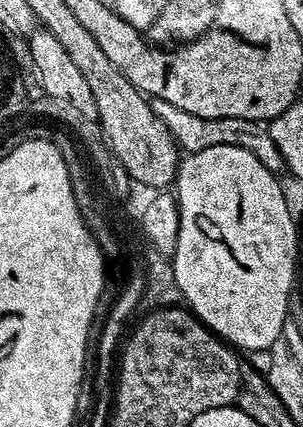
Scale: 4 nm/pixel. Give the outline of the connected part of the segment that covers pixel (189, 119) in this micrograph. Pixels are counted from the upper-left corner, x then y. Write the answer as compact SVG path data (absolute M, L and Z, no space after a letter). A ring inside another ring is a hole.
M152 99L151 105L155 116L167 124L171 136L175 139L178 147L185 154L194 154L203 152L203 148L215 148L216 146L230 146L231 148L243 148L251 152L263 164L263 168L274 172L285 170L285 161L275 148L275 140L271 140L268 129L260 122L243 120L242 118L204 118L203 116L194 116L192 112L183 112L183 108L175 108L175 104L167 104L167 100Z

